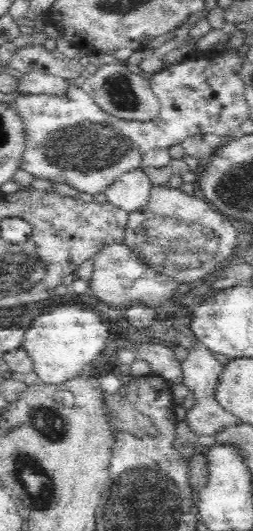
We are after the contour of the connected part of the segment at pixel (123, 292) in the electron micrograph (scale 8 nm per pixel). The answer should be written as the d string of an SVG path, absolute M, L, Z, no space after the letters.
M125 243L104 246L99 252L91 256L93 272L88 281L87 296L95 296L97 300L111 304L111 306L129 306L135 302L142 302L149 306L158 307L165 300L169 300L177 290L177 282L168 276L155 272L150 266L139 261Z

